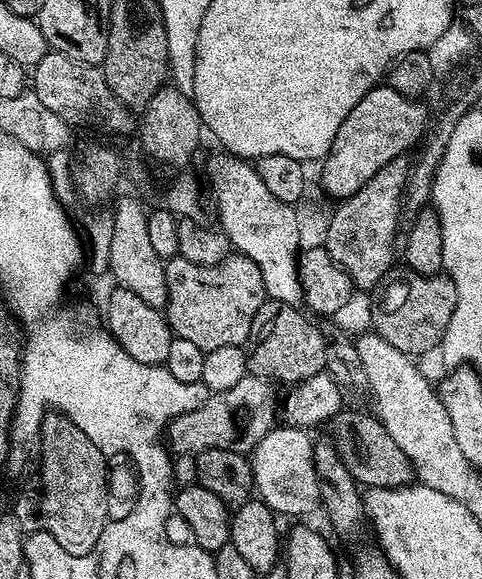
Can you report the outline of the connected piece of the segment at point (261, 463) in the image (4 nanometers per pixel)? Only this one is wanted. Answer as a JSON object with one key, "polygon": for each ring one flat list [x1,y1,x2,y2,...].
{"polygon":[[288,425,274,426,272,431,259,441,251,452,253,465,253,485,256,494,266,505,278,516,284,515,309,515,318,510,321,502,321,482,317,480,317,471,313,467,313,444,314,440,309,439,310,432,299,427]]}

